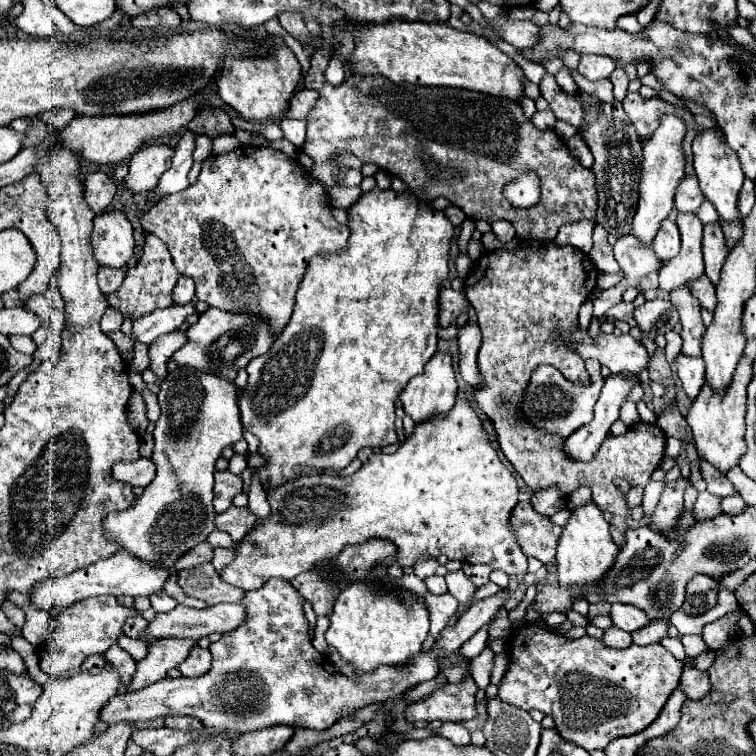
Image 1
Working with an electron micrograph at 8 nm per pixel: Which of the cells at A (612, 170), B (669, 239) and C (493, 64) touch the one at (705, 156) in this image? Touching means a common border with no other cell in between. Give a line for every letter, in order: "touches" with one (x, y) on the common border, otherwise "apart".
A: apart
B: apart
C: apart

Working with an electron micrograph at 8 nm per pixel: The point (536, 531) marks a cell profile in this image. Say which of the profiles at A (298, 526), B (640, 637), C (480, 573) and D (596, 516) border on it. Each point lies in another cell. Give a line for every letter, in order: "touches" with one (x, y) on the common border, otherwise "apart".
A: touches (513, 533)
B: apart
C: apart
D: touches (556, 546)

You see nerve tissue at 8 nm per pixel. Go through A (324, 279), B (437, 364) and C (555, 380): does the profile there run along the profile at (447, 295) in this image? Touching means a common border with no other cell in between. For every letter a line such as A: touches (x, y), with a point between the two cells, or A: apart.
A: touches (437, 306)
B: apart
C: apart

